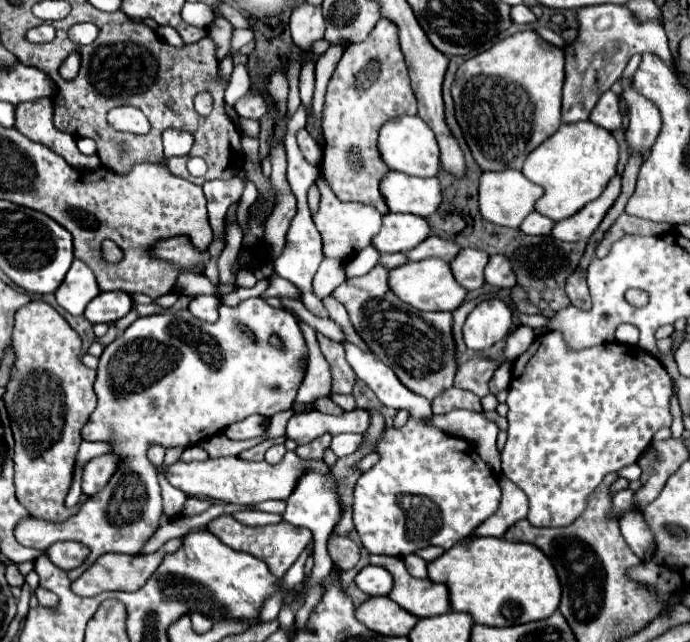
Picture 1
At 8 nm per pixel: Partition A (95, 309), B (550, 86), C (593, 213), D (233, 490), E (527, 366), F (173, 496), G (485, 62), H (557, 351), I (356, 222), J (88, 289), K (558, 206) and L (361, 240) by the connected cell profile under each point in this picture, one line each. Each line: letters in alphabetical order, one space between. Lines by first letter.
A
B G
C
D
E H
F
I L
J
K

